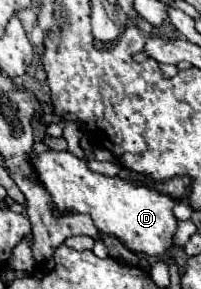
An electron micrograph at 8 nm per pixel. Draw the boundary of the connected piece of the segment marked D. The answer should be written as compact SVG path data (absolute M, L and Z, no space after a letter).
M45 151L35 157L33 163L39 171L39 181L47 187L59 209L87 213L101 233L117 237L127 249L149 257L159 257L173 245L177 219L171 209L177 201L169 195L163 195L143 183L125 181L117 175L107 177L93 173L83 159L69 151Z

